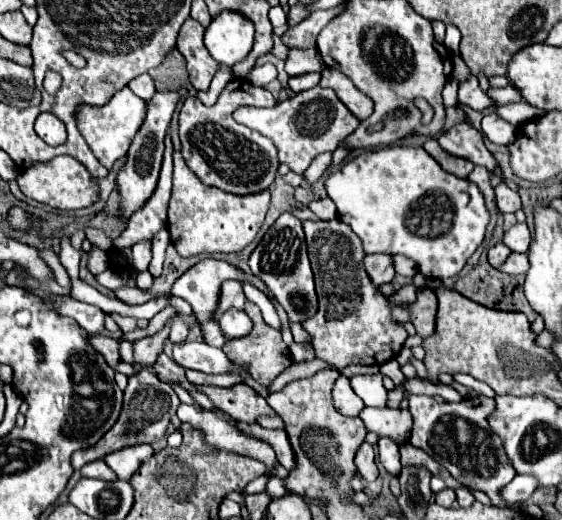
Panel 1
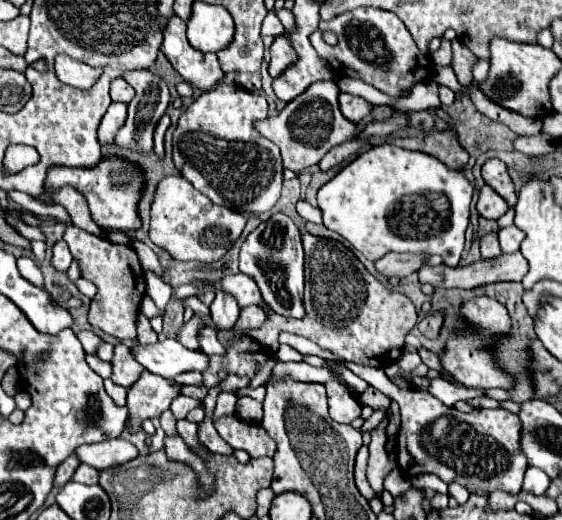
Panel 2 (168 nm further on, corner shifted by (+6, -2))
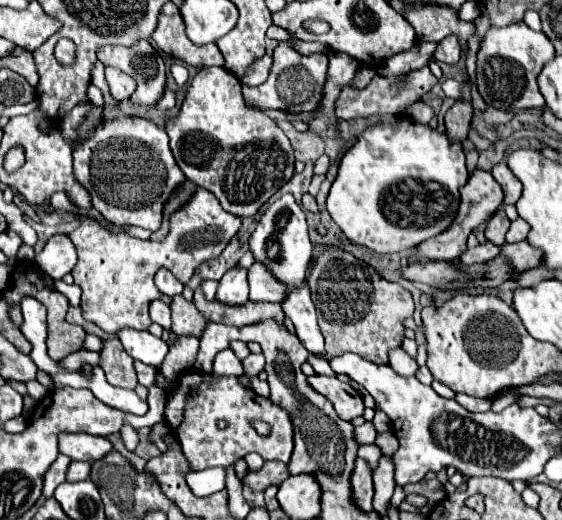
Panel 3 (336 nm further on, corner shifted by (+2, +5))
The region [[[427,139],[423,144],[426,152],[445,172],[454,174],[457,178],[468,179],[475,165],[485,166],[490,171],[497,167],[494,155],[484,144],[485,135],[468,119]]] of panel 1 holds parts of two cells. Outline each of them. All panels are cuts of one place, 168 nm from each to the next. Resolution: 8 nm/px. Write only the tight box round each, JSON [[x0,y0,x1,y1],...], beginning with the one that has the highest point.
[[437,119,497,171],[423,136,475,179]]

